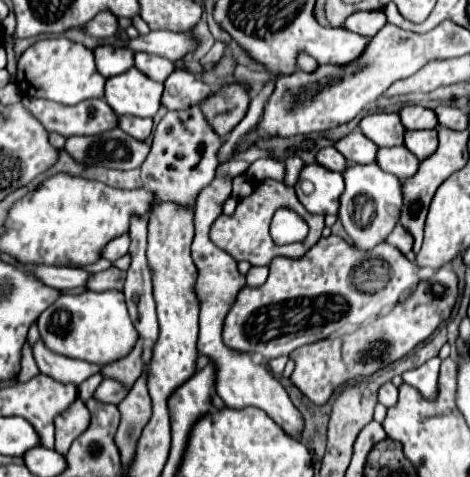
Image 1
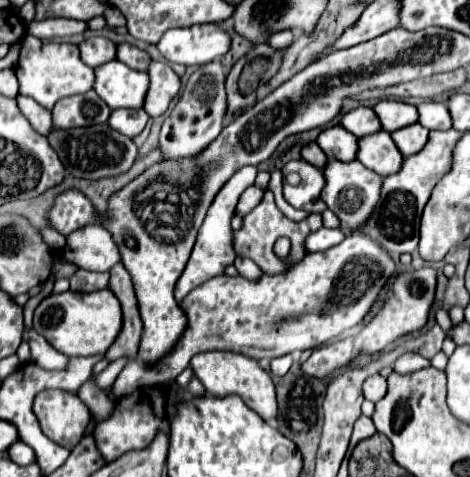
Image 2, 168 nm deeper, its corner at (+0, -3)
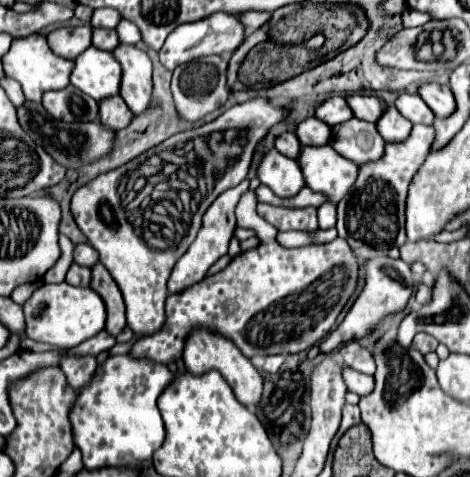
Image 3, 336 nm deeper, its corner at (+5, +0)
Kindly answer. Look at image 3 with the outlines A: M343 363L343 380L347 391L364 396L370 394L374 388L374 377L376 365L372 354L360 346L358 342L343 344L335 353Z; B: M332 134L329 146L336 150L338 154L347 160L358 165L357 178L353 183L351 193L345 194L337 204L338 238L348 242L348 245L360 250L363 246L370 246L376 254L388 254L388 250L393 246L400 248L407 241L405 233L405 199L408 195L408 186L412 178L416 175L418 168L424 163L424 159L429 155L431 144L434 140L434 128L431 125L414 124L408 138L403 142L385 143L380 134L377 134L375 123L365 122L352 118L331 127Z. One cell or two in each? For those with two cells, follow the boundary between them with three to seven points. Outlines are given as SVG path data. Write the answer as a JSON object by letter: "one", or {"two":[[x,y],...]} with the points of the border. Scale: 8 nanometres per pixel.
{"A":{"two":[[343,365],[346,364],[372,376]]},"B":{"two":[[385,143],[383,145],[383,152],[379,157],[358,165]]}}

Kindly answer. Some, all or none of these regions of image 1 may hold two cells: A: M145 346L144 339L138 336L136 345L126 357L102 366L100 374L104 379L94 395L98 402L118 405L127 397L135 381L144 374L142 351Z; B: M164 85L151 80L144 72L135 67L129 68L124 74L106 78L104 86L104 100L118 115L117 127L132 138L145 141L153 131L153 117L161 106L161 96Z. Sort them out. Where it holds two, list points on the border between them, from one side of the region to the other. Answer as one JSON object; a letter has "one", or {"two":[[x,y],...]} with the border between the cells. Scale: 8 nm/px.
{"A":{"two":[[104,377],[116,379],[129,389]]},"B":{"two":[[118,117],[139,116],[151,119]]}}

